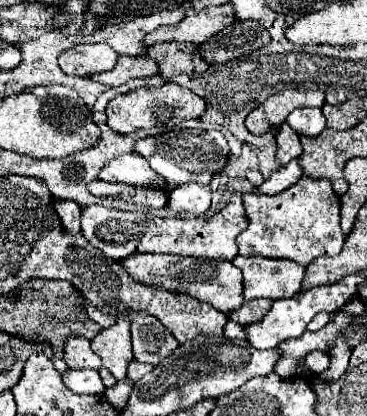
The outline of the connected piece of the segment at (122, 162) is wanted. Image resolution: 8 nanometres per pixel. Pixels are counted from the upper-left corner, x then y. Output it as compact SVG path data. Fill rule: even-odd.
M125 153L125 155L119 155L119 157L111 159L99 171L99 179L127 183L127 185L135 185L135 187L151 185L151 187L167 189L165 179L159 177L155 171L151 171L147 161L137 153Z

